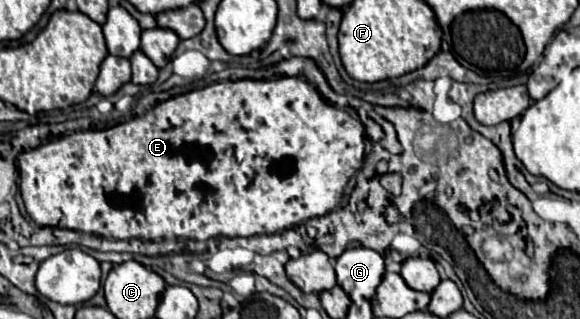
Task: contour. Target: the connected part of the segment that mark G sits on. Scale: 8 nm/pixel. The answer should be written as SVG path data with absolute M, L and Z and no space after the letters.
M357 247L337 259L335 273L337 283L351 299L373 299L385 275L385 261L377 251Z

